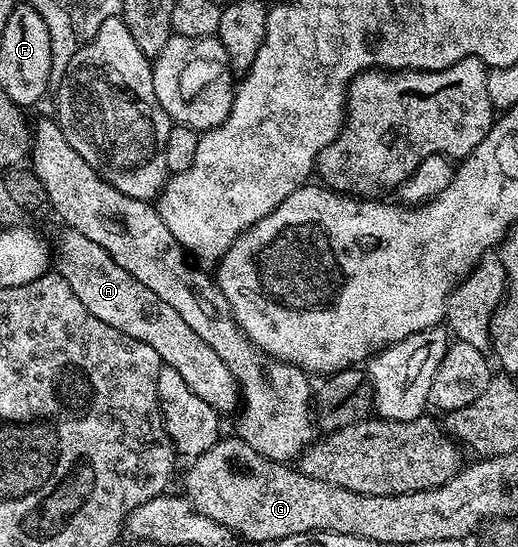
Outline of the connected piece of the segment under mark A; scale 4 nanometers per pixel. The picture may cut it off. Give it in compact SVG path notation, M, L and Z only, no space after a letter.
M67 226L61 227L61 232L54 240L54 268L58 275L65 280L78 294L78 302L98 318L98 322L106 322L106 326L114 326L114 330L122 330L130 338L138 338L138 342L146 342L160 359L165 368L178 370L180 377L186 381L186 386L206 402L219 414L235 413L240 399L240 388L230 374L230 370L190 326L178 315L178 310L170 306L170 302L162 302L154 290L142 286L130 270L122 270L98 242L90 242L90 238L78 234L78 230Z

